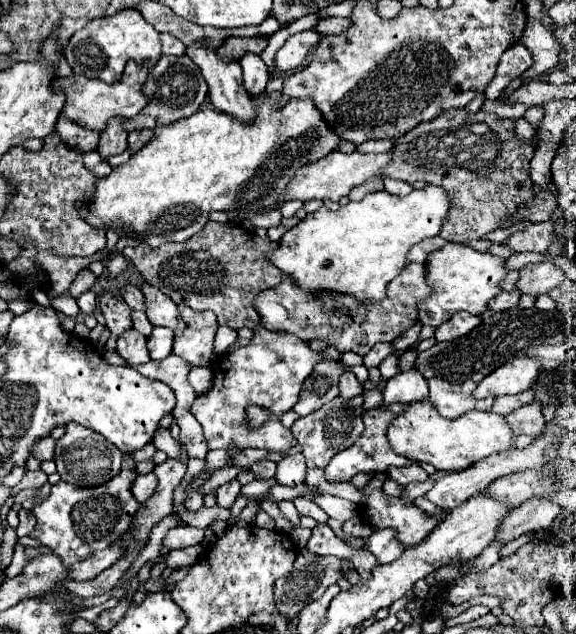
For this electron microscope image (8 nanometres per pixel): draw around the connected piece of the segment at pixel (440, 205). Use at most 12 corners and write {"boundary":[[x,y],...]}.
{"boundary":[[442,187],[322,207],[268,259],[310,297],[386,297]]}

